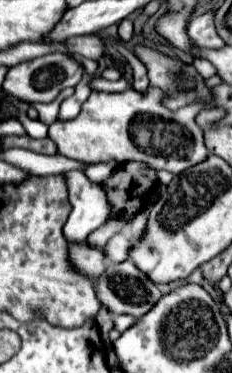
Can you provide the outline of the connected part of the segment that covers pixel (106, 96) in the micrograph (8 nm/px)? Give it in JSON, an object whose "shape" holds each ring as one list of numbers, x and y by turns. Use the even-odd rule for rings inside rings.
{"shape":[[151,87,145,95,137,93,135,89,127,89,123,93,93,91,75,119,63,123,55,121,49,127,49,137,57,143,61,155,75,161,141,161,149,167,155,167,157,171,163,169,179,175,187,167,193,167,207,157,203,133,195,125,195,115,203,107,193,103,191,107,183,107,183,111,167,111,161,105,161,99,163,93]]}

